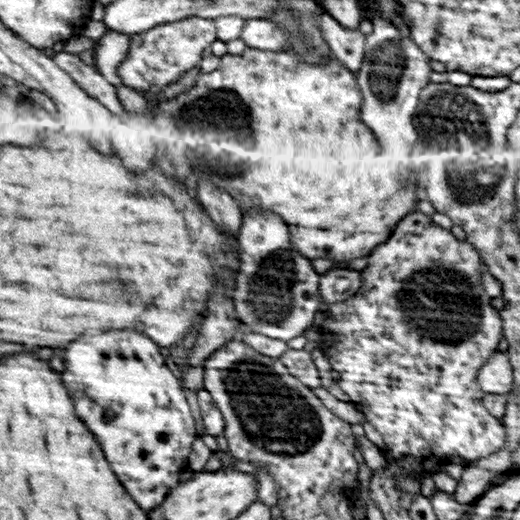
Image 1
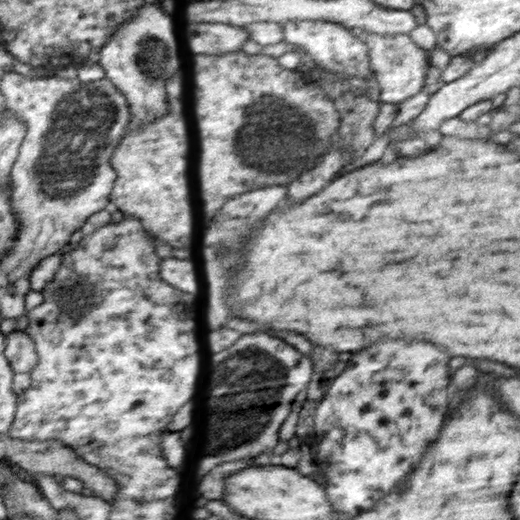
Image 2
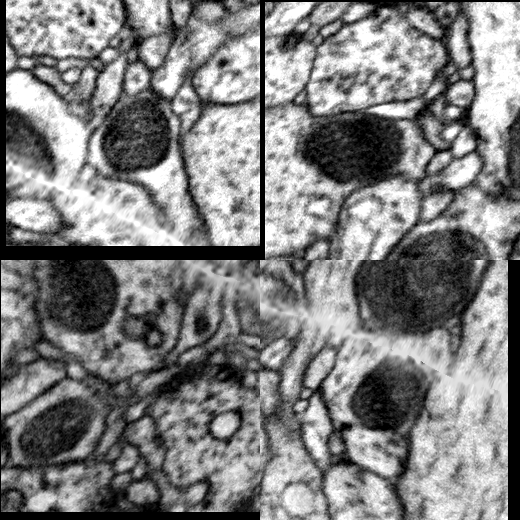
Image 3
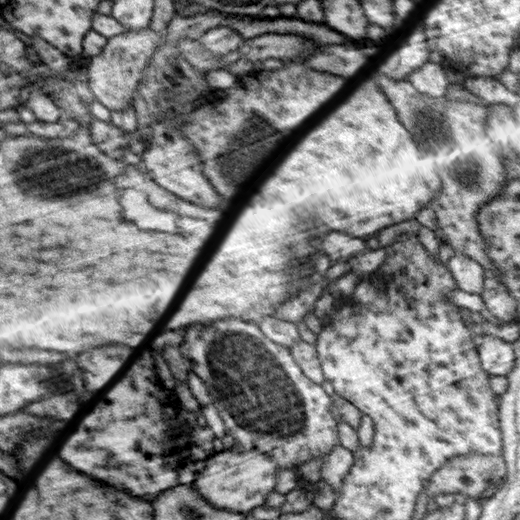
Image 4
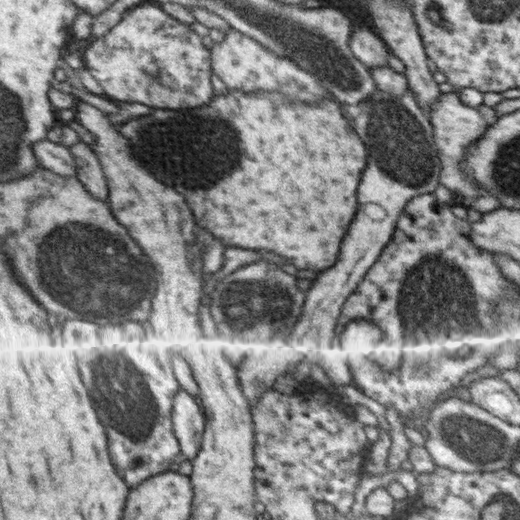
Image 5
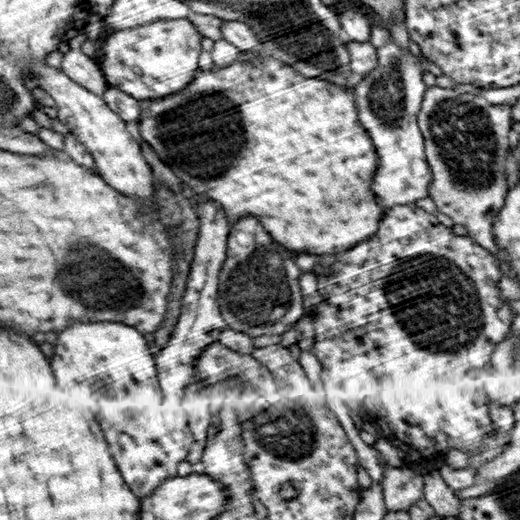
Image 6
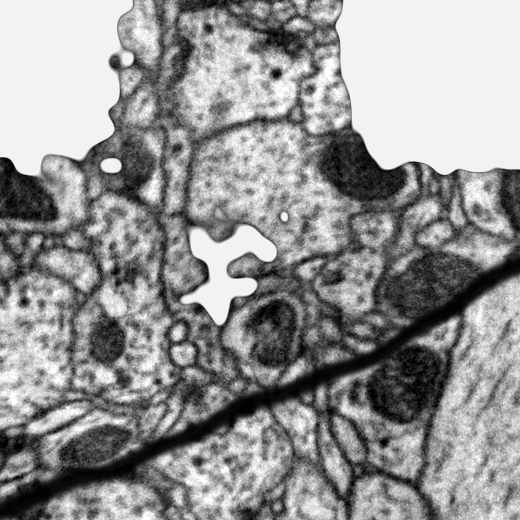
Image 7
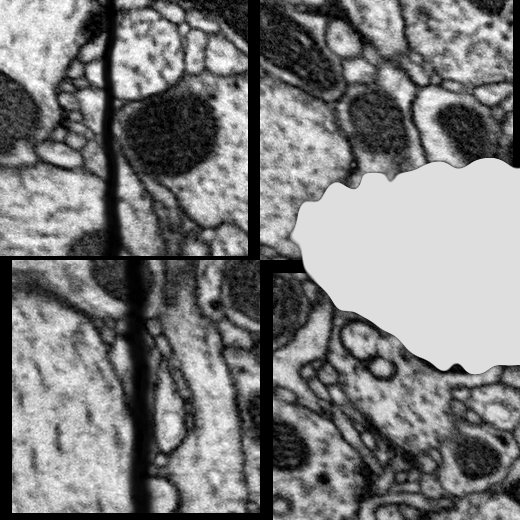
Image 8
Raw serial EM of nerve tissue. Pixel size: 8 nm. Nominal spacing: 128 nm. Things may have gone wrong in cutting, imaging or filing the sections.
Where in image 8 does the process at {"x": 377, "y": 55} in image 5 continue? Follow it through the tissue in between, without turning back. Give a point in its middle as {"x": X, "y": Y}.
{"x": 341, "y": 37}

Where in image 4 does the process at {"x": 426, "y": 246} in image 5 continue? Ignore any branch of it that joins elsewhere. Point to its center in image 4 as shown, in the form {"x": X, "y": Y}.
{"x": 406, "y": 357}

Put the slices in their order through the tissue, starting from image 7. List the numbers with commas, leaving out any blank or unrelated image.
7, 3, 5, 8, 6, 1, 2, 4

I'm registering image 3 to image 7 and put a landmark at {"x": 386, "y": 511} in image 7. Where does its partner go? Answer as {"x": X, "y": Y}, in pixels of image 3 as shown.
{"x": 373, "y": 507}

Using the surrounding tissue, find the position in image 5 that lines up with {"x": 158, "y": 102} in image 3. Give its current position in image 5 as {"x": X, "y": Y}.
{"x": 379, "y": 114}

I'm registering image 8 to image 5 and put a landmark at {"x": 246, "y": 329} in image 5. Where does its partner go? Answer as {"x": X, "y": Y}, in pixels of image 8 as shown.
{"x": 253, "y": 315}

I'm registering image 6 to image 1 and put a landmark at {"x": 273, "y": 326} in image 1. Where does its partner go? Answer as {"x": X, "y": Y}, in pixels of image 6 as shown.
{"x": 261, "y": 320}

